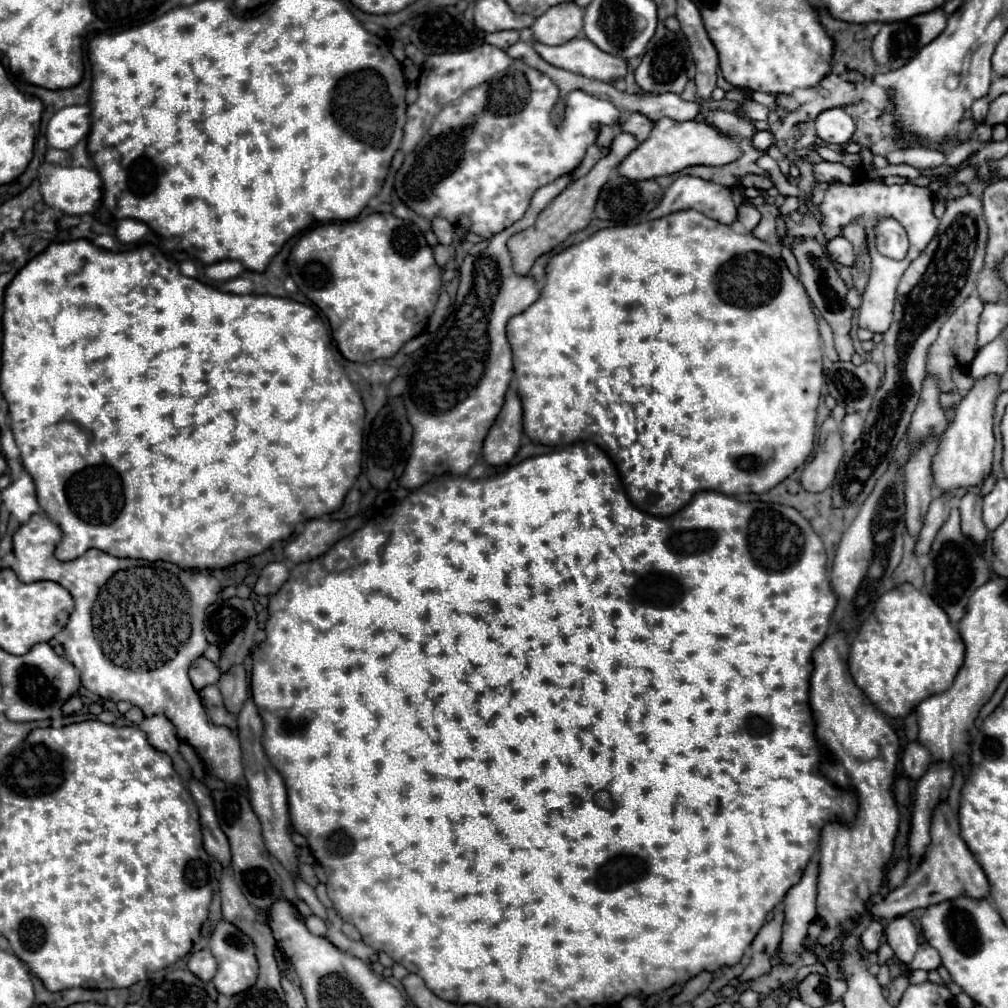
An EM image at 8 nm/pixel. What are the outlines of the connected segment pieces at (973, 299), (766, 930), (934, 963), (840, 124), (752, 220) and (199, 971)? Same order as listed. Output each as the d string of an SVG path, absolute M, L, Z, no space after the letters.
M973 294L969 296L943 324L939 330L939 338L931 344L929 354L927 354L927 374L935 376L939 380L941 392L953 392L955 382L951 378L951 370L959 364L971 364L975 356L975 344L977 344L977 332L979 332L979 312L983 312L983 302Z
M775 912L775 918L759 930L759 934L755 936L755 940L751 944L751 964L741 974L741 980L761 978L773 968L771 952L775 952L775 948L779 948L781 926L783 926L783 912Z
M923 942L923 944L919 946L913 962L909 964L911 970L921 968L921 970L927 970L927 972L937 970L939 966L941 966L941 956L939 956L939 952L935 952L935 948L931 948L931 944L927 944L927 942Z
M829 108L815 118L815 132L827 144L847 144L855 132L855 122L843 108Z
M741 204L739 206L739 218L737 218L737 222L741 226L745 226L745 232L751 232L759 224L759 220L761 220L761 212L757 208L753 208L749 204Z
M203 948L203 950L193 952L193 954L189 956L187 968L189 968L195 976L199 976L201 980L207 980L207 982L209 982L209 980L213 980L215 972L217 972L217 962L215 962L211 950L209 950L209 948Z

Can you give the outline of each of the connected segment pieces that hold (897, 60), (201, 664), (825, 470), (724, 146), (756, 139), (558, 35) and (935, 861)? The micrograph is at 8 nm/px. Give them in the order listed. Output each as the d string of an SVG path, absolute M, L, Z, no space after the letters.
M933 10L933 12L927 12L927 14L919 14L919 16L913 16L913 18L903 20L903 22L883 24L879 34L873 38L873 46L871 46L873 60L879 66L883 66L885 70L897 70L903 64L907 64L907 60L915 58L921 48L931 44L931 40L935 40L935 36L939 36L939 32L943 32L945 24L947 24L947 16L943 14L943 10Z
M203 656L197 658L189 668L189 678L191 678L195 690L203 690L205 686L217 684L219 676L221 676L221 670L217 668L217 664L213 664L211 660L207 660Z
M829 416L821 430L819 440L825 440L819 444L813 460L805 466L801 476L801 486L809 492L823 492L831 486L837 466L843 458L843 444L841 444L841 432L835 420Z
M661 118L651 136L639 144L617 168L617 172L623 178L629 180L649 180L649 178L659 178L667 174L681 172L687 166L695 164L705 164L705 166L721 166L737 160L741 156L741 150L737 146L737 140L719 134L713 126L707 122L675 122L671 118Z
M757 132L757 134L753 136L753 146L755 146L757 150L761 150L761 152L765 152L771 144L773 144L773 136L771 136L769 132Z
M573 2L557 4L549 8L543 16L535 20L531 26L533 40L541 44L565 44L581 32L583 26L583 8L575 6Z
M947 802L939 804L933 816L931 824L931 846L927 848L927 854L923 862L907 876L903 882L903 888L895 888L889 892L889 896L875 904L869 914L881 916L881 918L895 918L903 916L913 908L925 908L933 904L941 904L947 900L957 900L959 896L969 896L973 900L983 900L989 896L989 880L983 872L983 868L973 858L971 850L959 836L959 822L955 812L949 808Z

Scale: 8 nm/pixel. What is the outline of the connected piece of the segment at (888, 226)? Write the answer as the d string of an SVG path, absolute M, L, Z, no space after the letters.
M883 216L883 220L875 224L875 236L877 248L879 252L883 252L883 256L903 260L909 249L909 241L905 229L897 220Z

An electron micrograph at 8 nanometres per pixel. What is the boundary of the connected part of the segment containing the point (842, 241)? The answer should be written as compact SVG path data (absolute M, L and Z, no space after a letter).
M837 236L837 238L829 240L827 242L827 252L829 252L833 262L839 262L839 264L845 264L845 266L851 266L853 260L855 260L853 258L853 246L843 236Z

